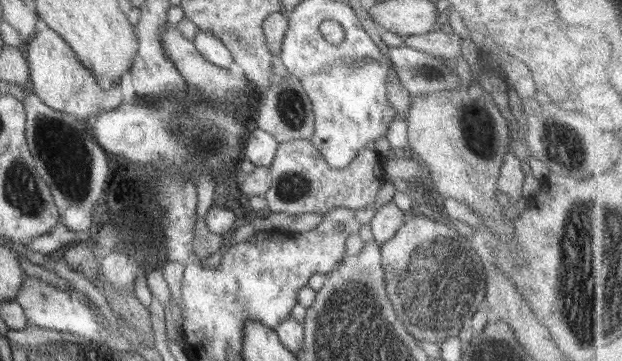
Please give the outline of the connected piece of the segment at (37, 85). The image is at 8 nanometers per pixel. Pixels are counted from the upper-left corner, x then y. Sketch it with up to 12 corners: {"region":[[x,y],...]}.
{"region":[[41,19],[24,47],[34,94],[83,122],[116,109],[96,83]]}

